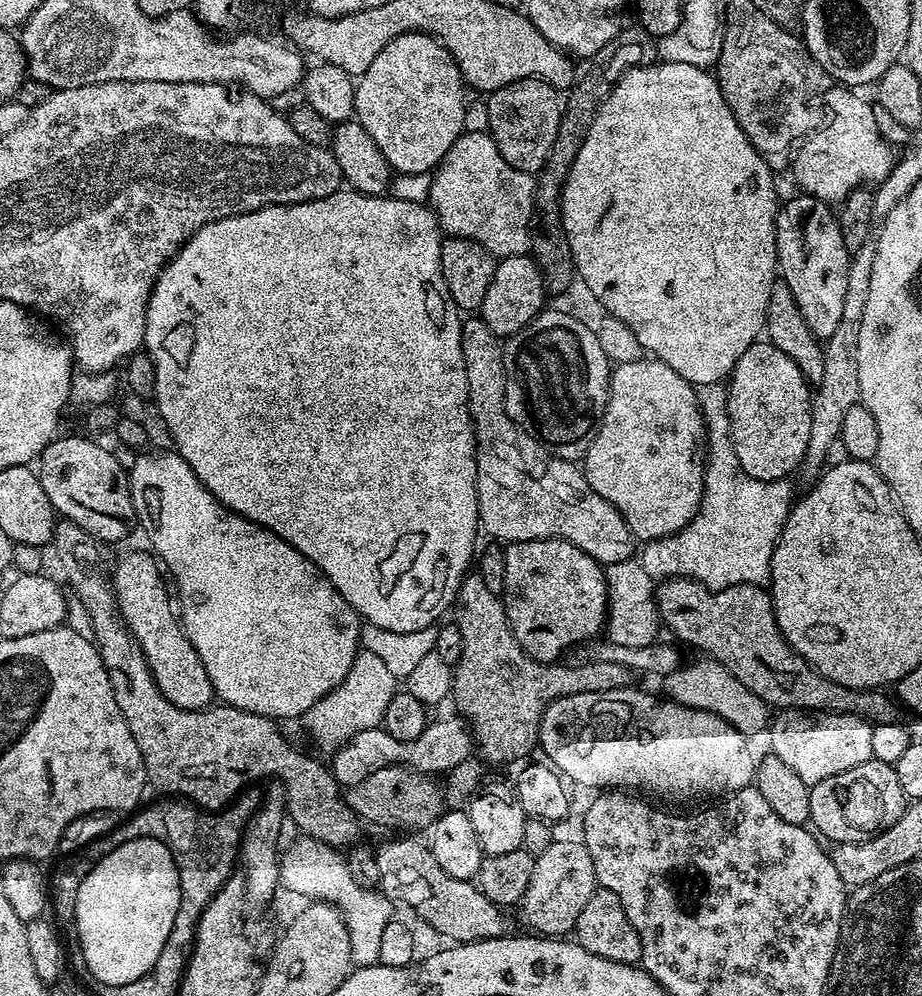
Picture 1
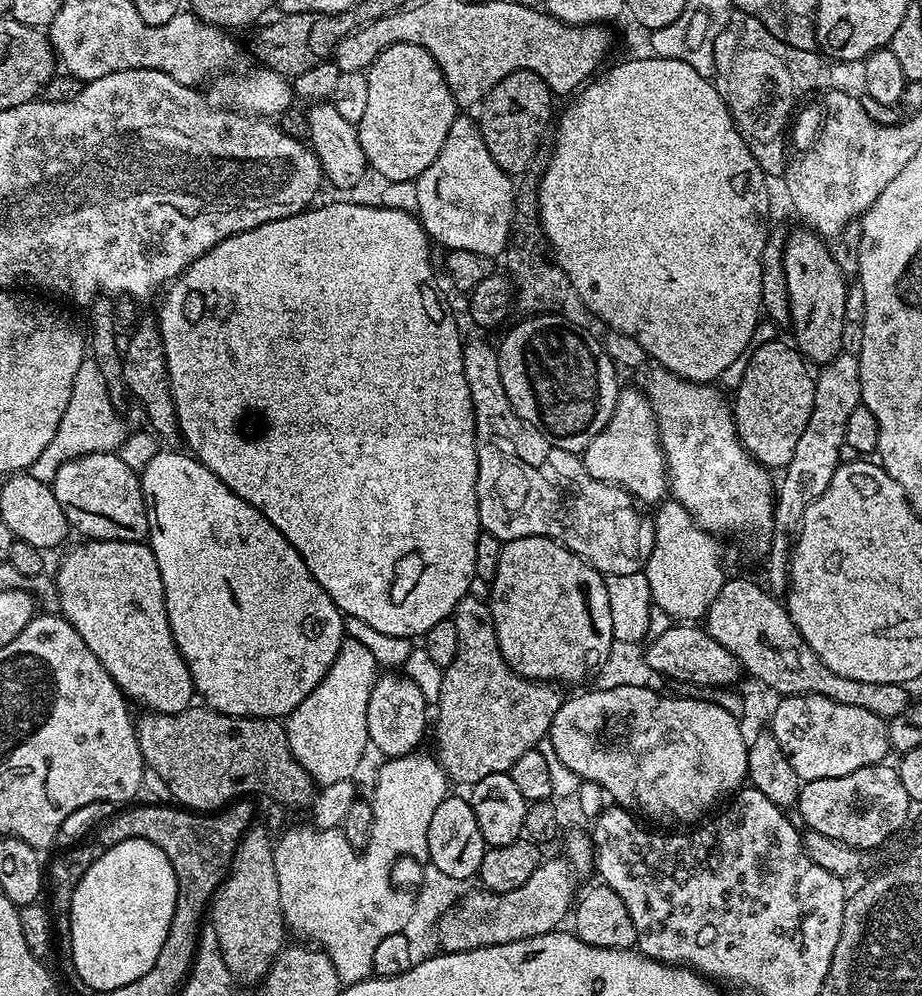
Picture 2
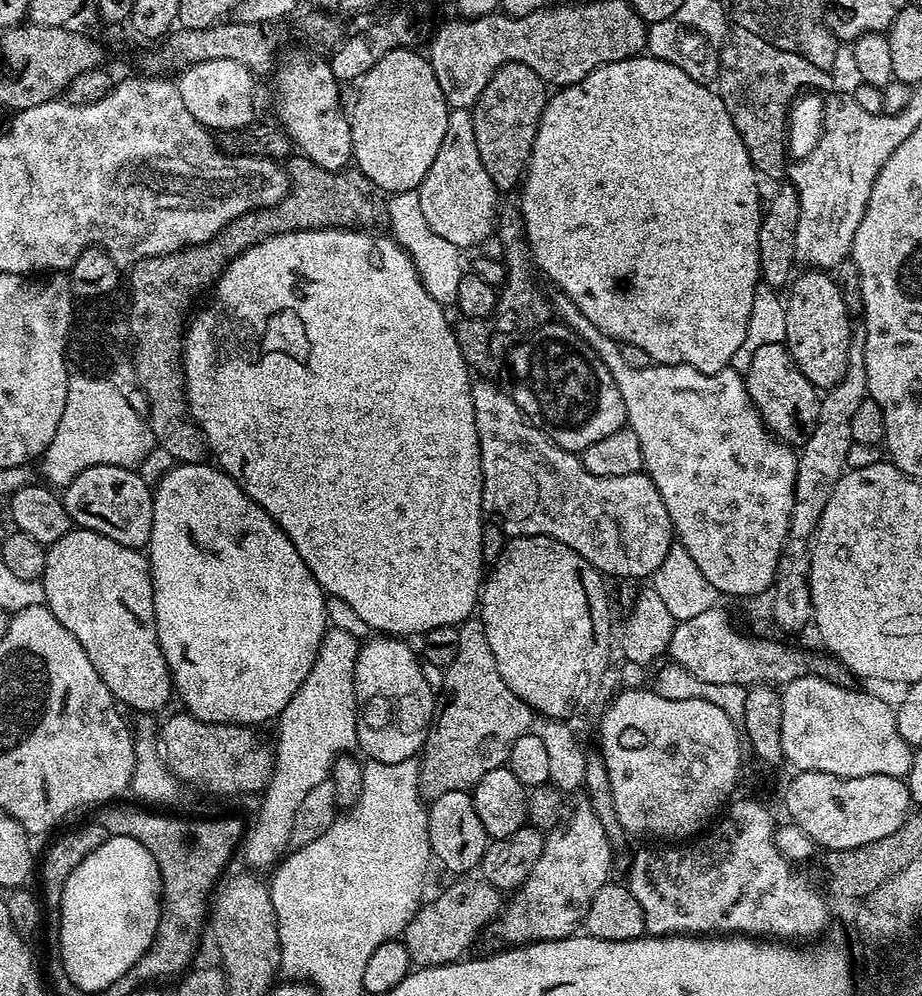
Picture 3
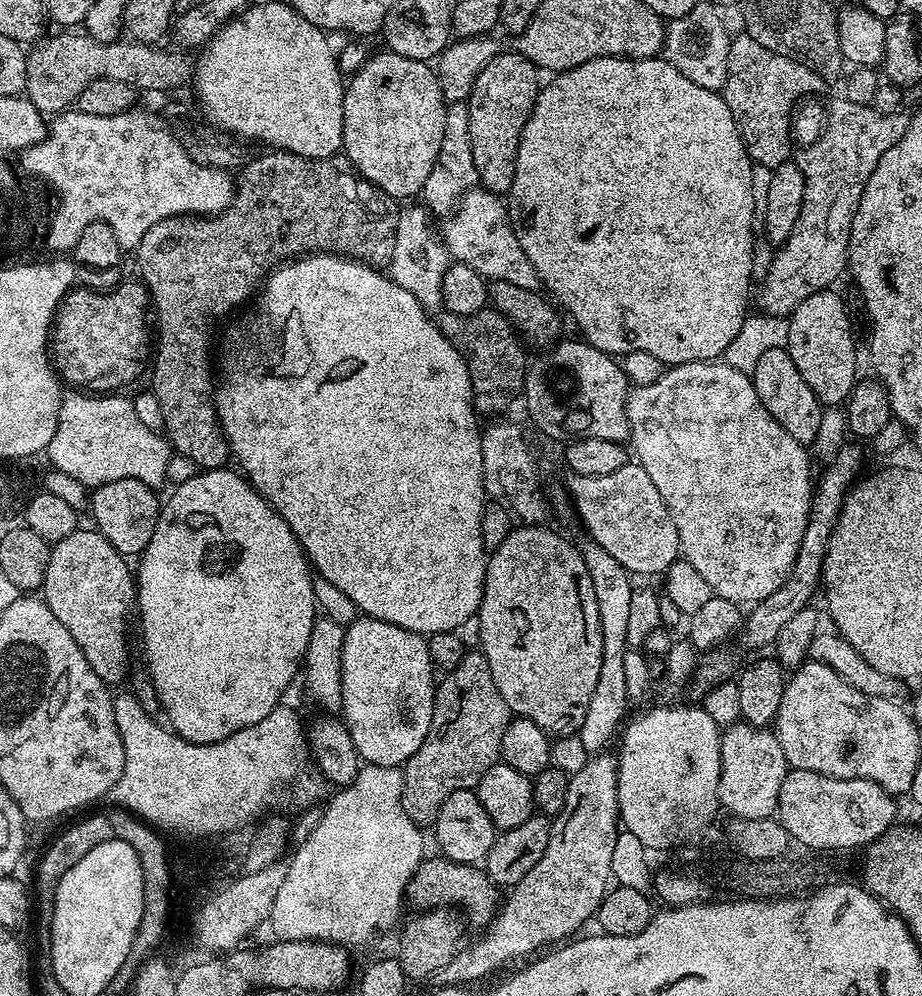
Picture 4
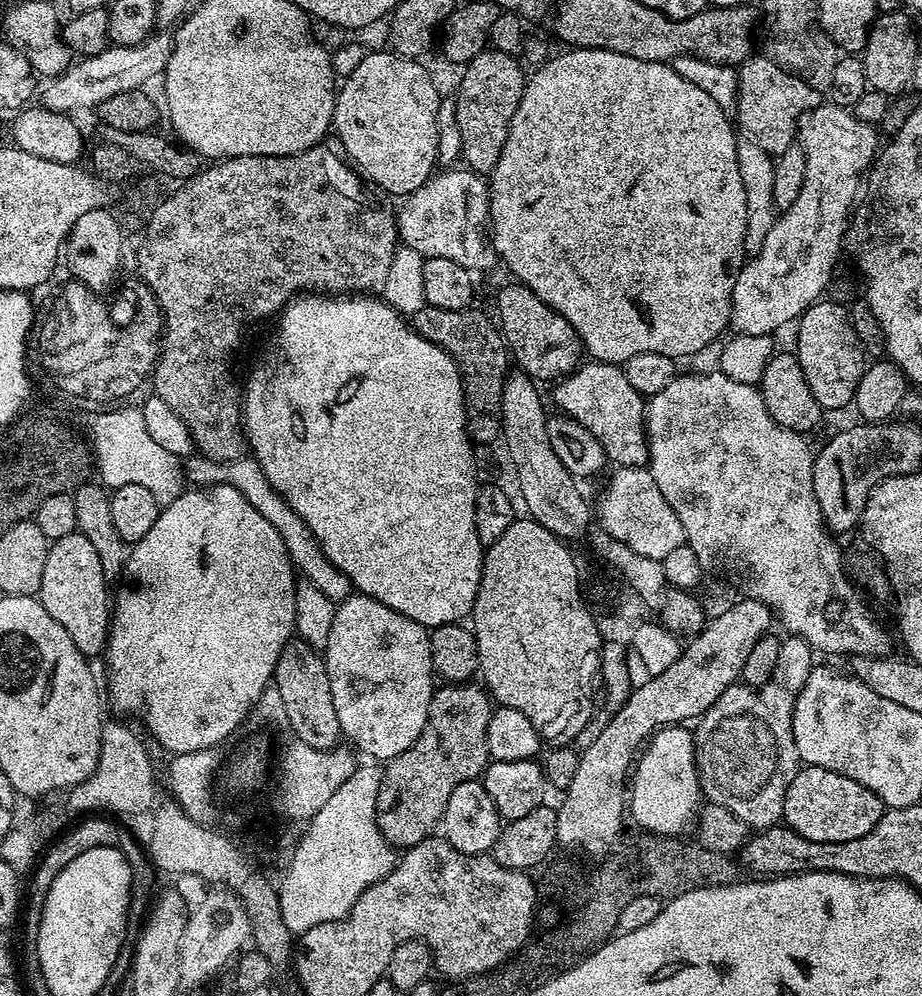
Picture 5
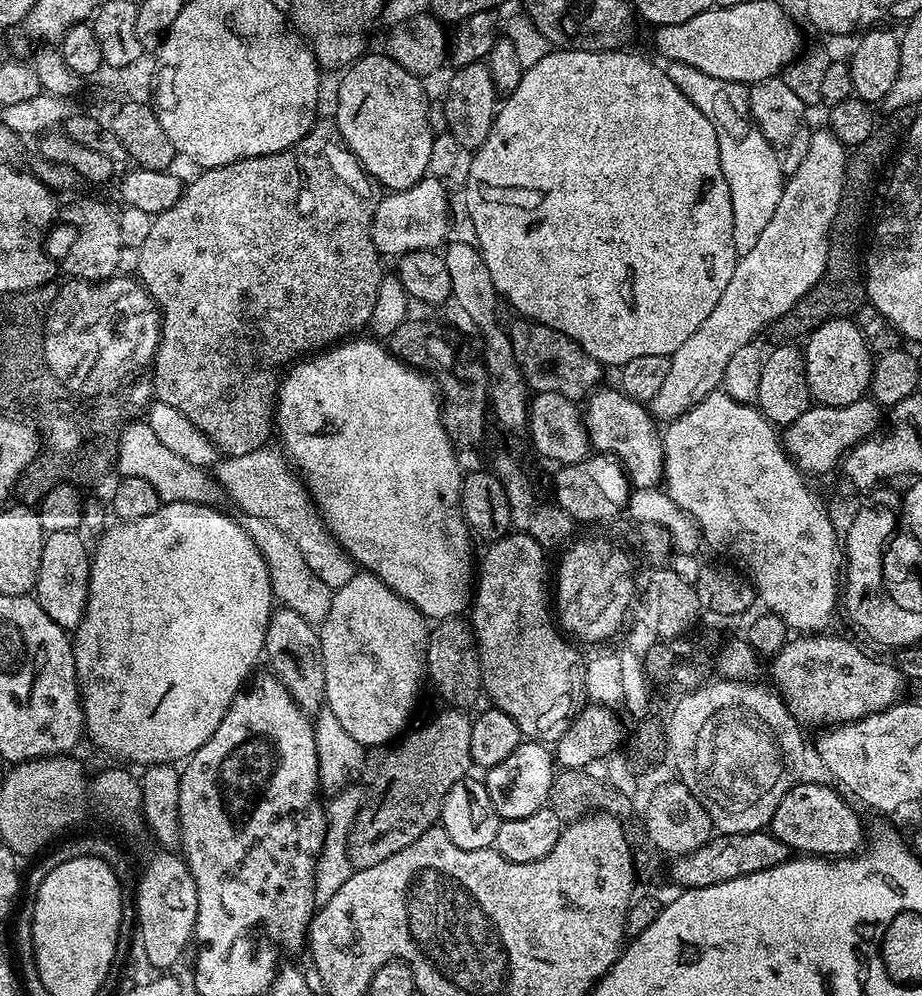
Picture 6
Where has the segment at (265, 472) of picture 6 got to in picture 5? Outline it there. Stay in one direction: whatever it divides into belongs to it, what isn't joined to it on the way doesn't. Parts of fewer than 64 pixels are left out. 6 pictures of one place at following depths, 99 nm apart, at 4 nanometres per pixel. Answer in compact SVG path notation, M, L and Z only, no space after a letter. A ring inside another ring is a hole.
M192 454L183 461L183 466L184 479L189 485L198 488L207 488L213 484L234 486L234 490L238 490L238 494L242 494L242 498L246 498L246 502L250 502L250 506L254 506L254 510L258 510L258 514L262 514L262 518L266 518L266 522L270 522L270 526L274 526L274 530L282 534L282 542L292 560L293 569L307 583L316 586L322 594L336 603L340 603L352 594L353 587L349 579L326 558L314 534L310 534L302 518L298 518L298 514L294 514L288 503L272 489L266 474L262 474L262 466L258 466L258 462L252 459L251 455L245 454L230 462L218 462L199 454Z

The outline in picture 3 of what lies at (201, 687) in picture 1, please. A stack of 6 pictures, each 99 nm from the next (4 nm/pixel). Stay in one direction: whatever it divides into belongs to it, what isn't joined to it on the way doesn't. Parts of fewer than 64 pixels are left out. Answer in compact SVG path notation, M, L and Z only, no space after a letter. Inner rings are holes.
M73 526L66 534L62 534L62 538L58 538L58 542L47 545L44 557L46 566L42 581L45 586L45 605L52 611L54 618L58 618L58 622L62 622L62 626L66 626L66 630L70 630L70 634L74 634L74 638L78 638L78 646L82 646L82 650L86 650L86 658L90 658L94 670L98 670L98 678L102 678L102 682L106 682L106 690L110 690L110 694L125 709L133 708L133 713L136 714L156 714L159 708L166 707L168 699L173 699L174 696L172 672L166 666L166 658L162 654L162 646L158 642L158 630L154 618L152 567L148 564L147 555L141 549L122 546L118 542L114 542L114 538L106 538L106 534L98 534L94 530Z

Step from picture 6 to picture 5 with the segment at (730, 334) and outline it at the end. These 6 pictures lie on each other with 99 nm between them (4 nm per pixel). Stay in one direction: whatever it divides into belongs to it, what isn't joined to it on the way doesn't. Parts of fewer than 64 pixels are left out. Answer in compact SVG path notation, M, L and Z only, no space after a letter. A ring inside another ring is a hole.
M831 102L823 103L817 103L803 117L798 129L798 143L806 154L806 182L802 182L802 190L799 191L794 206L777 215L770 226L770 234L766 234L766 242L762 242L762 250L758 250L758 254L745 263L734 282L728 318L733 333L772 336L779 328L786 327L788 323L789 327L799 320L800 315L821 299L833 283L832 271L836 268L840 252L842 256L844 233L850 213L861 191L862 177L871 169L872 161L878 155L878 143L876 144L877 129L873 125L862 122L849 109L840 108Z

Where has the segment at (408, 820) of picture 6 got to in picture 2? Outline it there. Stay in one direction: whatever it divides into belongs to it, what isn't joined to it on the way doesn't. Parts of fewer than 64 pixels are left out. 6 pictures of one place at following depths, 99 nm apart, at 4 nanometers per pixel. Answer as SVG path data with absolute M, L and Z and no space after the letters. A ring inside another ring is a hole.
M475 594L463 596L458 602L454 613L454 619L458 626L458 654L454 654L454 662L450 662L450 666L443 669L444 677L442 678L441 696L434 703L434 732L436 728L436 752L435 759L440 761L440 765L444 768L444 773L448 775L449 781L465 786L476 784L482 778L486 778L490 774L498 774L499 772L511 773L514 762L518 762L518 758L522 758L522 754L529 752L531 748L537 747L541 739L547 737L550 726L554 722L554 714L558 714L560 705L564 703L565 693L560 693L555 683L541 682L538 680L528 680L525 676L520 676L513 670L509 664L502 658L502 650L498 646L498 638L494 630L494 618L492 617L492 606L487 599L479 600Z

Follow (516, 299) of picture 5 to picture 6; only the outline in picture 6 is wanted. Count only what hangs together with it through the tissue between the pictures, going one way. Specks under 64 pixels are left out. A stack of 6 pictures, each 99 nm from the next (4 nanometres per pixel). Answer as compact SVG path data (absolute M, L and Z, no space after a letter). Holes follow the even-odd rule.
M520 318L517 321L508 331L514 356L533 393L558 393L578 402L590 396L603 383L604 366L582 350L582 346L578 346L569 335L533 320Z

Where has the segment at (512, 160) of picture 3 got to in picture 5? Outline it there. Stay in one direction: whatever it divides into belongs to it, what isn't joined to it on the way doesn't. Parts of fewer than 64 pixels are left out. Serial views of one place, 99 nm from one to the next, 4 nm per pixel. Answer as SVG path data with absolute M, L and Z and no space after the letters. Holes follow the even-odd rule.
M489 47L478 54L478 58L463 65L460 85L454 90L461 139L460 156L463 163L477 174L491 174L498 164L498 158L502 158L502 146L506 146L510 118L514 118L518 102L522 102L526 83L526 72L520 69L519 63L521 61L516 56Z

